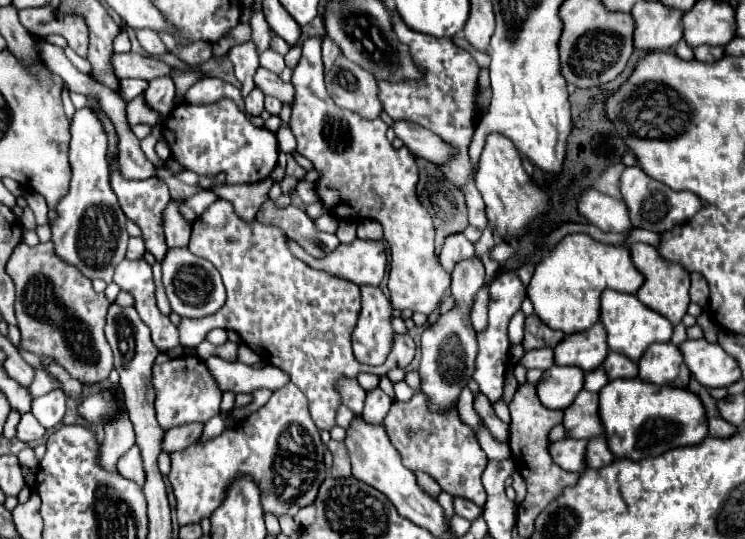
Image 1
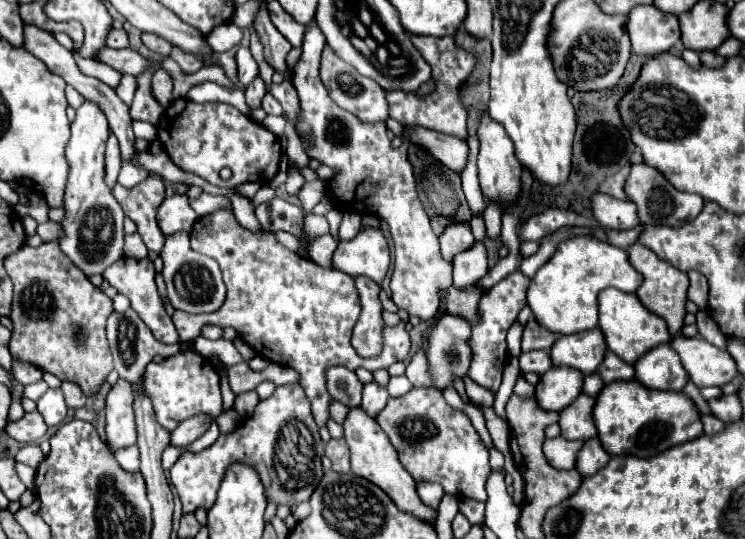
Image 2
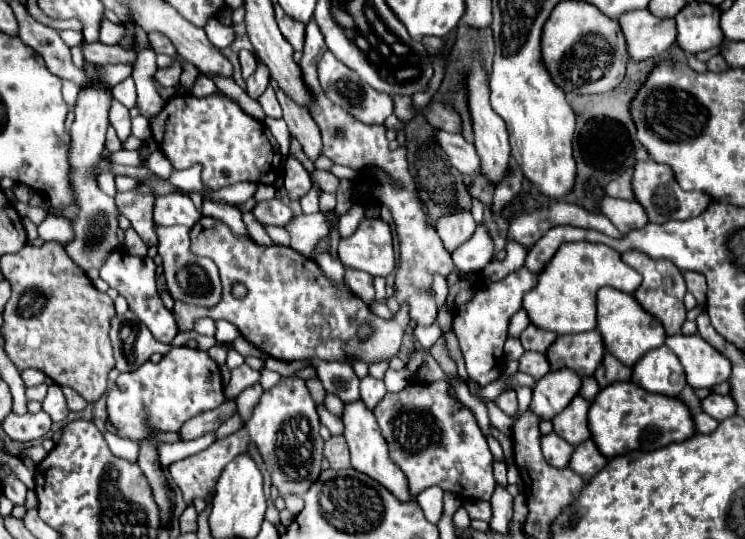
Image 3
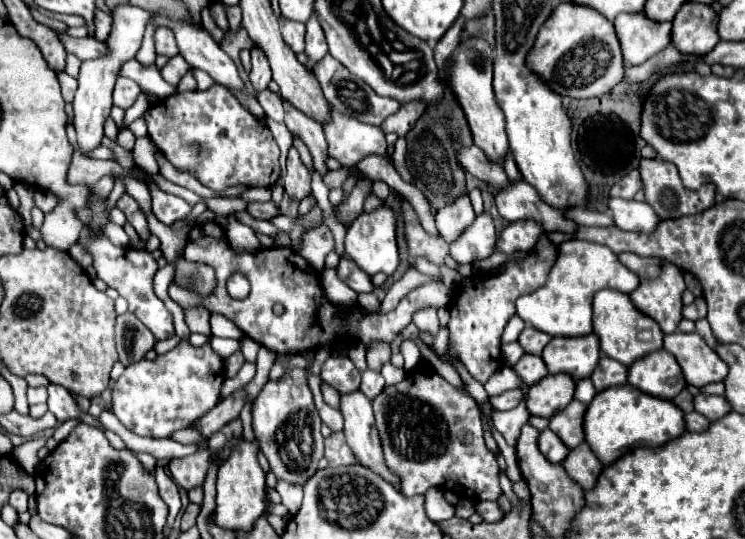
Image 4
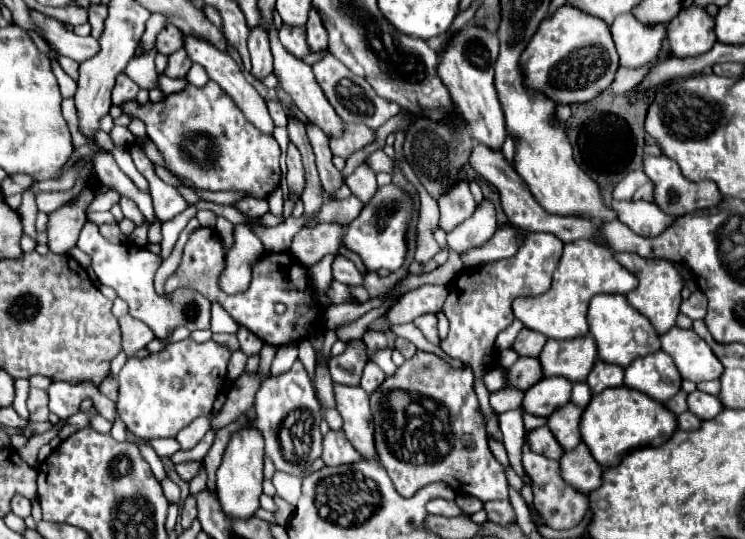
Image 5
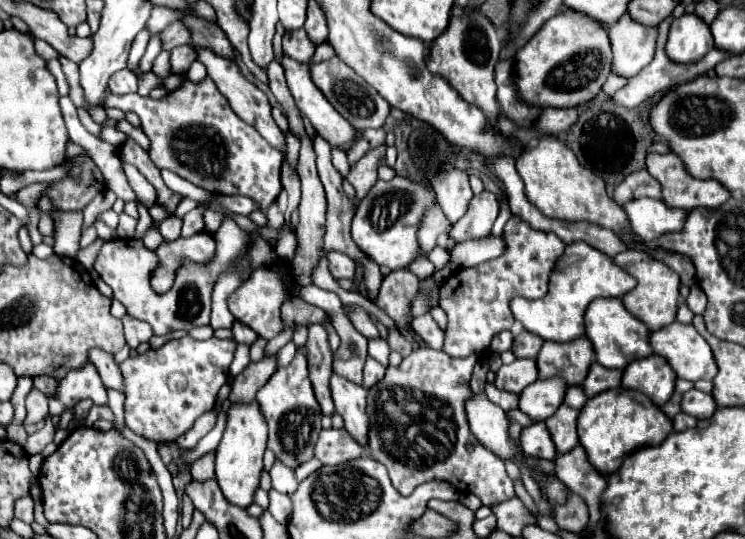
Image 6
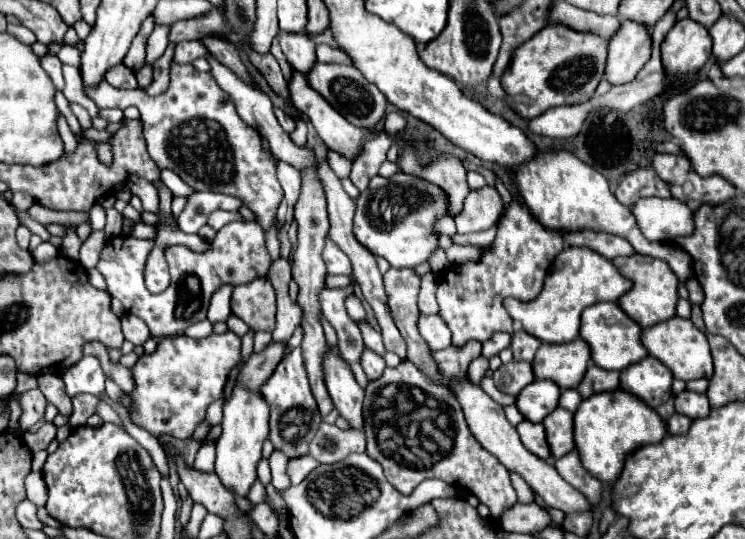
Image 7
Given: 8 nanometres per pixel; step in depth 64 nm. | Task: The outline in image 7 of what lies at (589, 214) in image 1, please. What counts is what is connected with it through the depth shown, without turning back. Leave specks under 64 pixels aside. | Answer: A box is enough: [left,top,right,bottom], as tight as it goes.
[632,198,692,242]

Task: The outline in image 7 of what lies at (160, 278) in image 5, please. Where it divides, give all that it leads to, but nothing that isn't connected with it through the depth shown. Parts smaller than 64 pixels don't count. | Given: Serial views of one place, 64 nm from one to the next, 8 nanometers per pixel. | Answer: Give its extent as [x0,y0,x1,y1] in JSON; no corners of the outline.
[178,192,244,234]

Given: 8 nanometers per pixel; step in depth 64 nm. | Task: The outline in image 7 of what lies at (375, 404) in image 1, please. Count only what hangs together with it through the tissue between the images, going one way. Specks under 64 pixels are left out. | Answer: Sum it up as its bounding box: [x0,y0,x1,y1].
[362,348,386,380]

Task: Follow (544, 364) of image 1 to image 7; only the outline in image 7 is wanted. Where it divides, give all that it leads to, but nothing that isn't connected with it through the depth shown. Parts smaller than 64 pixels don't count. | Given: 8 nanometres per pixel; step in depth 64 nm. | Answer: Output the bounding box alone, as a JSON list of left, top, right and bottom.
[494,362,534,396]

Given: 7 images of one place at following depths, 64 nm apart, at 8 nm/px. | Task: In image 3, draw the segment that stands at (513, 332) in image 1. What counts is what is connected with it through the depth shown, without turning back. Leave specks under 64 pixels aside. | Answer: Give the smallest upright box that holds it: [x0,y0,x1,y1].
[504,336,524,360]

